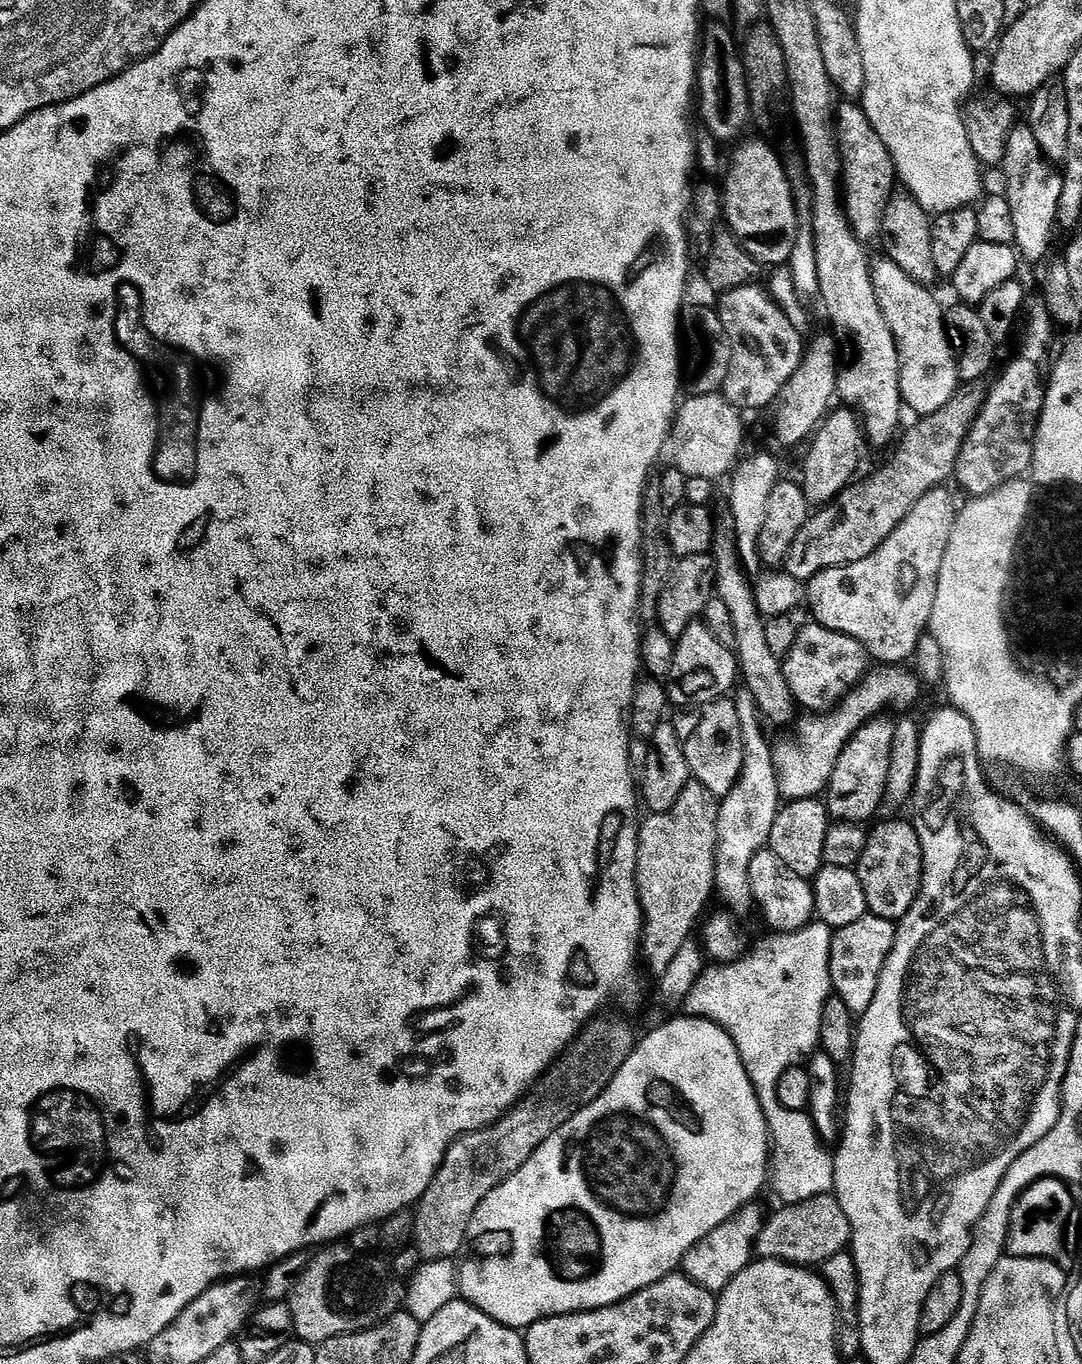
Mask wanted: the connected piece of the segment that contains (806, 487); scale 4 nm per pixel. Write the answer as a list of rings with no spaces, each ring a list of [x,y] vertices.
[[[851,407],[838,408],[829,411],[820,427],[815,429],[807,445],[809,448],[804,456],[804,469],[798,476],[800,488],[812,506],[831,504],[849,484],[853,483],[857,479],[856,471],[860,468],[860,459],[864,456],[866,433],[861,417]]]

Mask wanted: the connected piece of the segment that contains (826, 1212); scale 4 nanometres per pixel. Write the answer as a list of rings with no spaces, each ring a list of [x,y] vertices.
[[[835,1195],[819,1196],[801,1204],[779,1209],[764,1221],[760,1237],[756,1239],[755,1255],[765,1260],[781,1260],[783,1264],[822,1266],[826,1258],[845,1251],[852,1239],[852,1227]]]

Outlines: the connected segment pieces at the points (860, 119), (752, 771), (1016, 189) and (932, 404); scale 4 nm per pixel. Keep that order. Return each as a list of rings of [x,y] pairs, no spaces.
[[[844,102],[839,105],[838,143],[842,165],[842,196],[846,201],[848,222],[852,225],[852,233],[860,241],[869,242],[881,235],[880,223],[884,217],[884,207],[897,191],[896,164],[859,103]]]
[[[740,686],[735,689],[734,699],[738,710],[738,722],[744,725],[742,731],[742,746],[744,747],[744,761],[742,762],[741,776],[728,796],[720,800],[718,810],[718,846],[716,847],[716,886],[715,891],[720,892],[728,900],[751,901],[752,890],[750,884],[750,862],[756,854],[767,845],[770,838],[770,830],[774,826],[774,818],[780,813],[782,797],[780,783],[776,777],[776,762],[774,759],[773,745],[768,745],[764,737],[765,725],[760,718],[760,711],[754,702],[754,694],[750,690]]]
[[[1016,126],[1006,142],[1002,171],[1008,183],[1006,195],[1010,202],[1010,214],[1014,214],[1014,241],[1019,255],[1028,260],[1040,260],[1052,244],[1052,231],[1057,231],[1056,215],[1058,198],[1062,198],[1063,175],[1052,172],[1053,165],[1046,159],[1038,146],[1032,129],[1027,126]]]
[[[881,258],[872,264],[872,281],[874,294],[878,294],[878,306],[882,306],[882,314],[886,318],[886,326],[890,326],[890,334],[894,334],[894,342],[898,346],[900,355],[900,399],[908,404],[923,418],[934,414],[938,410],[949,407],[956,396],[956,387],[962,384],[956,365],[956,354],[950,341],[948,341],[948,326],[944,319],[946,316],[945,305],[936,301],[936,296],[925,285],[914,282],[902,266],[894,261]]]

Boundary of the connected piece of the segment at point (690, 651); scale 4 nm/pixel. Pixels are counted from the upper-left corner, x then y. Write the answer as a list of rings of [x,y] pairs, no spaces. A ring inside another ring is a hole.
[[[702,622],[686,626],[686,634],[677,638],[674,666],[666,678],[668,699],[673,705],[691,710],[715,700],[723,700],[737,687],[738,661],[731,648],[722,646]]]

